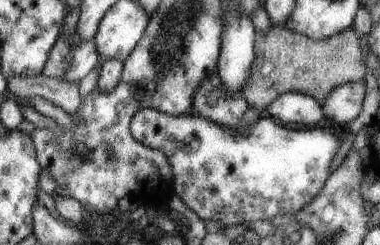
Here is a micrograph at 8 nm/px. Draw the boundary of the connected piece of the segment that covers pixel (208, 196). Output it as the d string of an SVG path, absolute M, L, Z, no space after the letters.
M154 108L141 109L140 112L133 117L132 120L132 131L134 138L138 142L144 144L144 146L149 146L150 148L155 148L156 150L162 150L164 154L170 156L169 161L173 166L174 173L174 185L173 190L178 195L178 198L186 204L186 208L190 208L198 218L206 220L206 222L218 222L227 226L238 226L238 224L244 224L244 222L256 222L256 220L269 220L274 222L282 221L288 214L296 214L298 210L302 210L304 206L308 205L308 202L318 196L320 190L326 185L326 182L330 177L330 164L332 164L332 158L336 156L338 148L340 148L340 140L336 134L330 132L328 127L312 127L309 130L292 130L292 128L284 128L280 126L274 117L268 118L264 113L260 116L260 120L252 126L248 126L246 130L242 132L236 132L232 128L222 128L218 124L214 124L210 118L202 118L198 114L184 114L184 116L170 116L170 114L164 114L160 110Z

